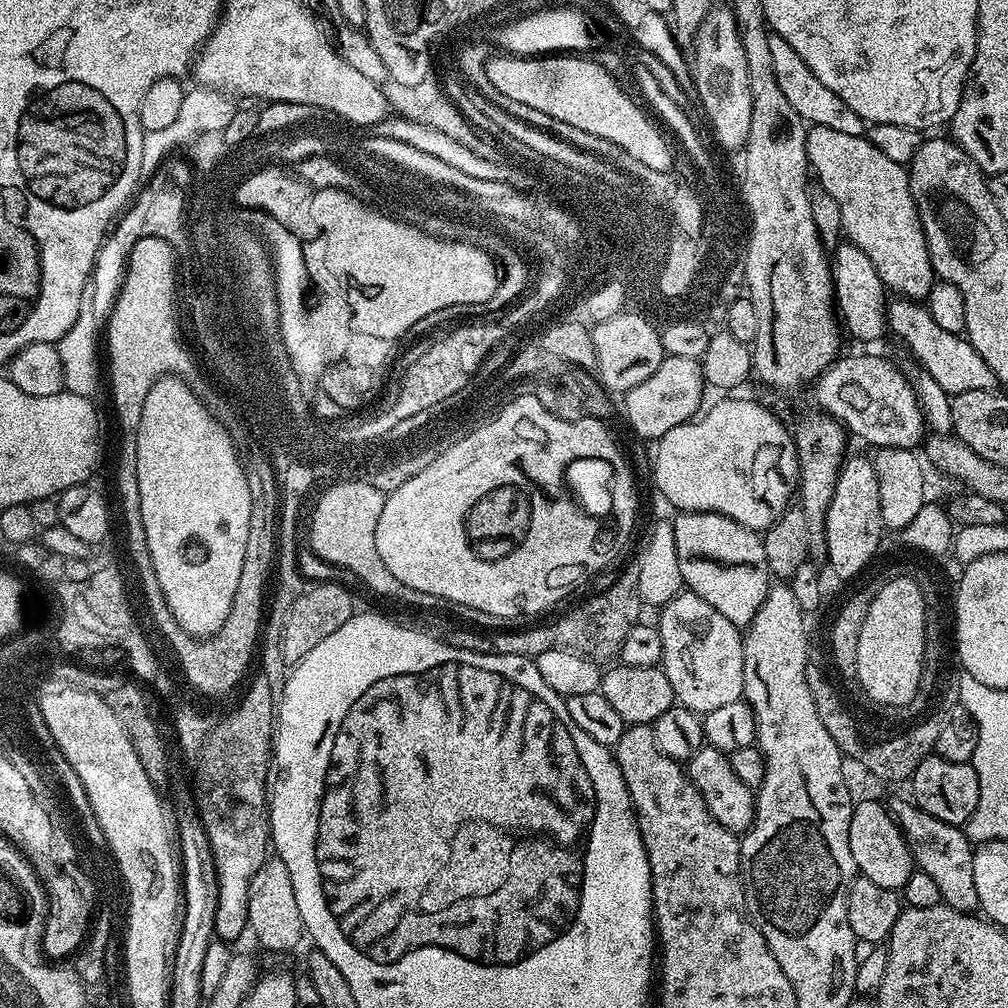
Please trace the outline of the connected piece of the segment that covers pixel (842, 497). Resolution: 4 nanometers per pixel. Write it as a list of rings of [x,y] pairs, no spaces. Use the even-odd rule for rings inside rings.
[[[849,455],[840,467],[838,482],[834,486],[834,498],[830,498],[830,510],[826,510],[826,563],[840,580],[856,578],[865,561],[872,561],[880,551],[880,539],[886,529],[880,513],[880,495],[876,466],[864,456]]]

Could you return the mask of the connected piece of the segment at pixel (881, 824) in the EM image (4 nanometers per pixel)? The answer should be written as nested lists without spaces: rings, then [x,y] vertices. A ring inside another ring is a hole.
[[[864,800],[855,805],[850,818],[850,854],[854,854],[854,862],[859,875],[870,878],[878,886],[886,886],[893,890],[903,889],[904,884],[912,877],[914,865],[912,855],[906,846],[906,838],[891,811],[884,808],[876,800]]]

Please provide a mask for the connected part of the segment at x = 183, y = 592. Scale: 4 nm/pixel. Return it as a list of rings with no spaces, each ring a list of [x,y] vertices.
[[[163,376],[154,386],[150,386],[150,394],[146,394],[146,406],[142,406],[142,418],[134,429],[134,435],[137,440],[138,489],[141,494],[142,524],[146,530],[146,546],[150,554],[150,562],[154,562],[154,574],[158,574],[158,586],[162,590],[170,614],[176,620],[176,624],[182,626],[182,630],[186,630],[197,638],[213,636],[230,614],[230,606],[234,602],[234,594],[238,590],[238,578],[242,578],[242,562],[246,558],[246,538],[250,538],[248,501],[234,477],[232,452],[226,450],[225,436],[218,434],[218,430],[213,426],[207,405],[179,376]]]

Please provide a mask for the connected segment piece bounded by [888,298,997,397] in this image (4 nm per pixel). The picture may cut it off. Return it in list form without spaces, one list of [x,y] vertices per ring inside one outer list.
[[[893,299],[888,306],[888,328],[912,351],[915,363],[928,371],[950,397],[966,390],[993,390],[997,387],[994,370],[986,366],[982,354],[974,350],[972,343],[962,338],[961,333],[942,330],[942,326],[930,318],[927,307],[917,301]]]

